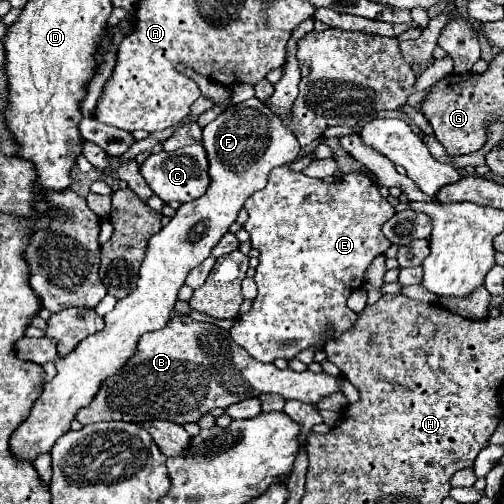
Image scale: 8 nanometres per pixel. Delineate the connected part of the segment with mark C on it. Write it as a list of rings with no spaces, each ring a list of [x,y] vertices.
[[[192,144],[186,148],[178,148],[174,152],[156,152],[146,158],[146,162],[140,166],[142,176],[150,184],[156,196],[160,196],[166,204],[168,202],[190,202],[196,200],[206,192],[210,186],[210,174],[208,174],[208,158],[202,144]]]

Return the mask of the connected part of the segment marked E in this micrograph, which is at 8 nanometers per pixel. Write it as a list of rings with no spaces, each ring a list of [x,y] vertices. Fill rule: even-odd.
[[[290,166],[274,168],[268,176],[268,184],[254,192],[244,208],[248,212],[244,230],[250,234],[252,248],[260,250],[260,264],[254,274],[258,296],[254,298],[252,310],[234,320],[230,328],[232,340],[260,362],[274,362],[276,358],[292,360],[306,348],[322,350],[320,340],[340,336],[358,320],[358,314],[346,306],[346,300],[364,284],[368,264],[392,246],[382,234],[382,224],[390,220],[394,208],[382,198],[378,186],[366,174],[342,174],[338,182],[326,184],[302,172],[294,172]],[[284,340],[294,340],[294,346],[282,346]]]

